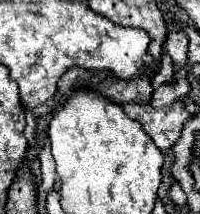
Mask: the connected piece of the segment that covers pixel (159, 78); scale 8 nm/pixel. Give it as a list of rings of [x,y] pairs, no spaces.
[[[163,50],[161,56],[160,69],[152,80],[152,87],[156,90],[162,83],[168,82],[173,76],[173,64],[172,59]]]

